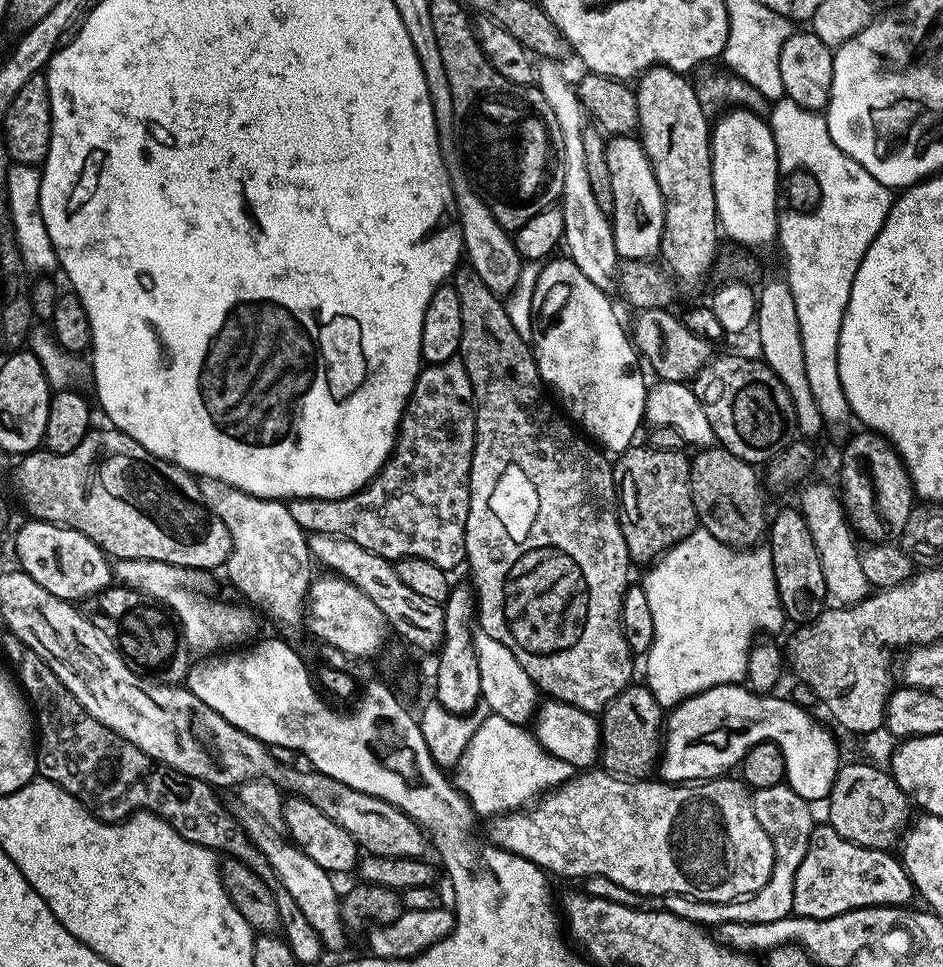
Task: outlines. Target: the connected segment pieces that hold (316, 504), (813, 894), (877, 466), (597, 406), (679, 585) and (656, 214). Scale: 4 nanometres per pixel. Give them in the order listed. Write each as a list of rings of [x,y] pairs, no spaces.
[[[453,358],[441,364],[429,364],[421,367],[420,377],[416,380],[414,390],[408,399],[408,405],[404,408],[404,416],[400,419],[400,430],[396,433],[396,446],[388,461],[384,463],[383,472],[379,472],[374,479],[368,483],[367,488],[356,492],[353,496],[347,496],[341,500],[309,500],[307,502],[292,502],[288,504],[290,515],[294,522],[305,534],[319,533],[321,536],[341,536],[350,542],[358,542],[366,550],[386,558],[389,562],[414,558],[426,558],[434,562],[434,566],[445,570],[461,567],[465,559],[464,554],[464,515],[468,512],[468,479],[470,478],[470,466],[472,465],[472,447],[476,445],[476,405],[472,398],[472,383],[470,374],[466,374],[466,366],[458,358]]]
[[[824,822],[813,827],[810,846],[802,866],[794,878],[793,913],[797,916],[825,920],[840,916],[855,908],[877,906],[908,906],[914,900],[912,879],[903,863],[891,851],[883,848],[863,848],[838,834]]]
[[[860,430],[845,446],[840,456],[838,492],[842,497],[848,523],[859,535],[861,532],[868,542],[888,542],[898,538],[914,507],[908,467],[897,454],[895,446],[885,436],[879,436],[871,430]]]
[[[568,257],[557,258],[541,267],[532,303],[532,348],[540,379],[558,392],[565,413],[589,437],[594,436],[605,451],[622,454],[633,445],[644,422],[648,389],[644,368],[631,337],[620,324],[611,297]]]
[[[698,526],[690,535],[682,538],[682,542],[678,542],[673,548],[668,549],[649,568],[652,569],[645,574],[642,586],[646,590],[646,599],[650,602],[650,614],[654,617],[654,642],[646,654],[648,669],[645,670],[643,679],[646,681],[648,689],[652,691],[652,697],[659,702],[661,709],[671,710],[691,696],[697,696],[698,693],[710,690],[714,686],[741,683],[748,675],[748,655],[754,641],[761,634],[776,634],[772,632],[778,631],[784,622],[786,623],[786,615],[780,604],[779,592],[775,584],[774,562],[771,560],[771,550],[768,546],[732,548],[728,544],[718,542],[718,538],[714,538],[714,534],[710,534],[706,529]]]
[[[614,136],[607,141],[608,149],[606,150],[606,166],[610,166],[610,186],[614,186],[614,210],[610,214],[610,219],[612,221],[612,233],[616,236],[614,238],[614,246],[616,247],[616,255],[620,260],[652,260],[653,257],[659,253],[660,250],[660,239],[662,238],[662,230],[664,229],[664,203],[662,202],[662,194],[658,190],[658,182],[654,178],[654,170],[652,169],[652,163],[649,162],[648,156],[644,152],[644,145],[640,143],[639,139],[633,138],[632,136]]]

